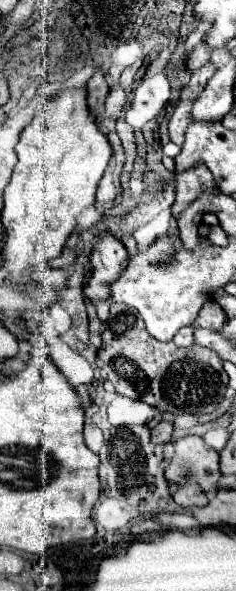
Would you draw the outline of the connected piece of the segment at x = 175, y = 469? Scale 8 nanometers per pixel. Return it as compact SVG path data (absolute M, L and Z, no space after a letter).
M184 436L174 442L174 458L164 470L168 484L198 484L206 494L216 488L220 478L218 452L206 446L200 436Z

